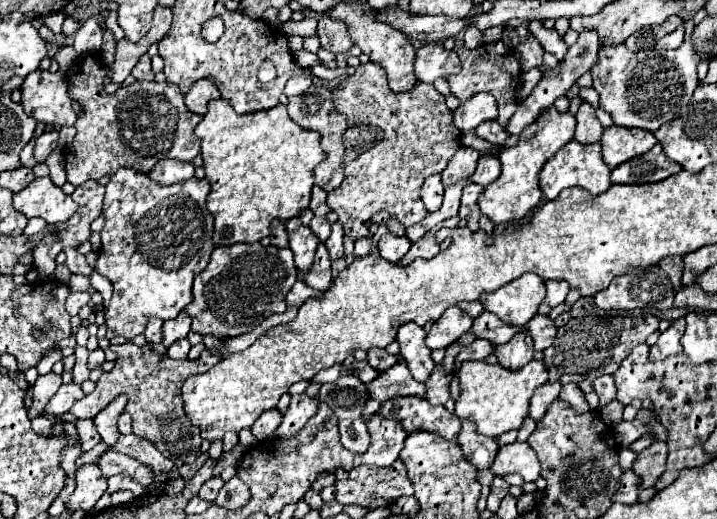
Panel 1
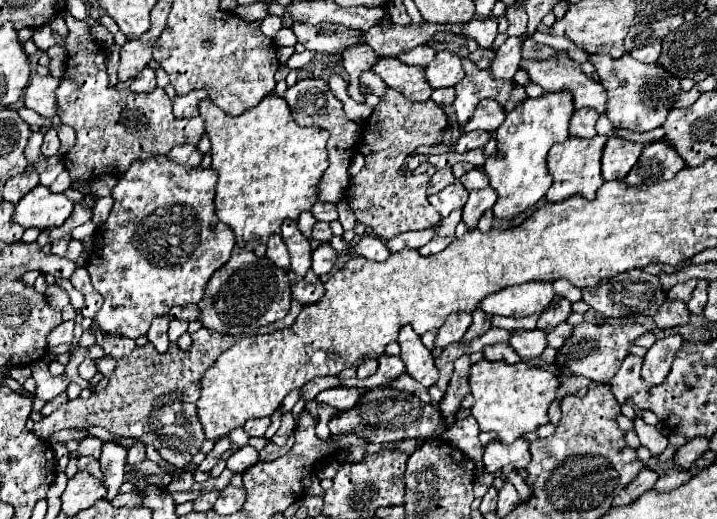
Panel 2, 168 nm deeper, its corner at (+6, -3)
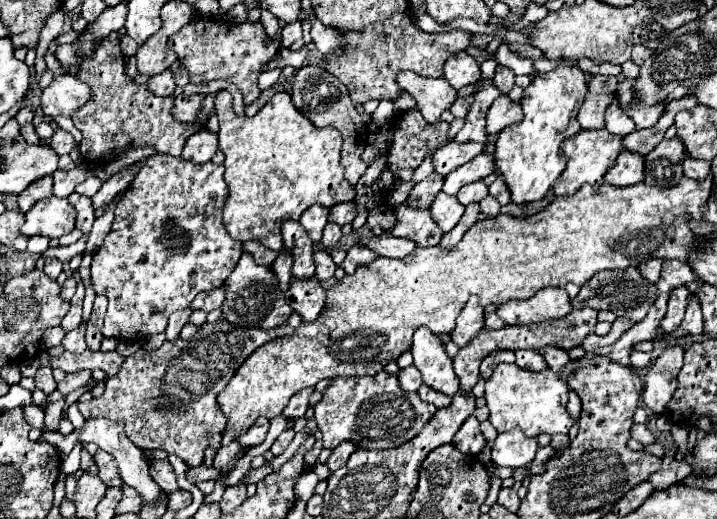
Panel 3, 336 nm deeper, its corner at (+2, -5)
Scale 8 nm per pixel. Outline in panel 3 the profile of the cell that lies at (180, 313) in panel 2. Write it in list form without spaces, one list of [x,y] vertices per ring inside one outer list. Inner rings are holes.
[[[224,285],[222,287],[216,287],[212,291],[202,291],[196,295],[196,299],[192,301],[192,309],[202,309],[206,313],[210,313],[212,309],[218,309],[222,303],[224,303]]]

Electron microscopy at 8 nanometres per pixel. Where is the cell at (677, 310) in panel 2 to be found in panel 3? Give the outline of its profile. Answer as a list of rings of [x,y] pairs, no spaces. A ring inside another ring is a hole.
[[[676,287],[676,289],[670,293],[668,311],[666,311],[666,317],[662,319],[662,329],[664,329],[666,333],[674,331],[674,329],[682,323],[682,317],[684,317],[684,311],[686,311],[690,299],[692,299],[692,293],[690,293],[686,287]]]

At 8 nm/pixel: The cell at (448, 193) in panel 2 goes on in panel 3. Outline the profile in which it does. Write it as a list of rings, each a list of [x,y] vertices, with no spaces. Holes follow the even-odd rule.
[[[438,193],[436,201],[434,201],[432,207],[430,207],[430,213],[432,213],[434,223],[436,223],[444,233],[448,233],[448,231],[454,229],[456,223],[460,221],[460,217],[462,217],[462,213],[464,213],[464,207],[462,207],[460,203],[456,203],[456,197]]]

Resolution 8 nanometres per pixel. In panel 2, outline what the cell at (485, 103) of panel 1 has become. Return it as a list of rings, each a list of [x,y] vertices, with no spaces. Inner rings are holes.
[[[484,99],[480,101],[480,105],[476,107],[474,115],[468,119],[468,123],[462,127],[462,133],[468,133],[468,131],[474,131],[474,129],[482,129],[482,131],[496,131],[502,121],[504,121],[504,109],[492,101],[492,99]]]

